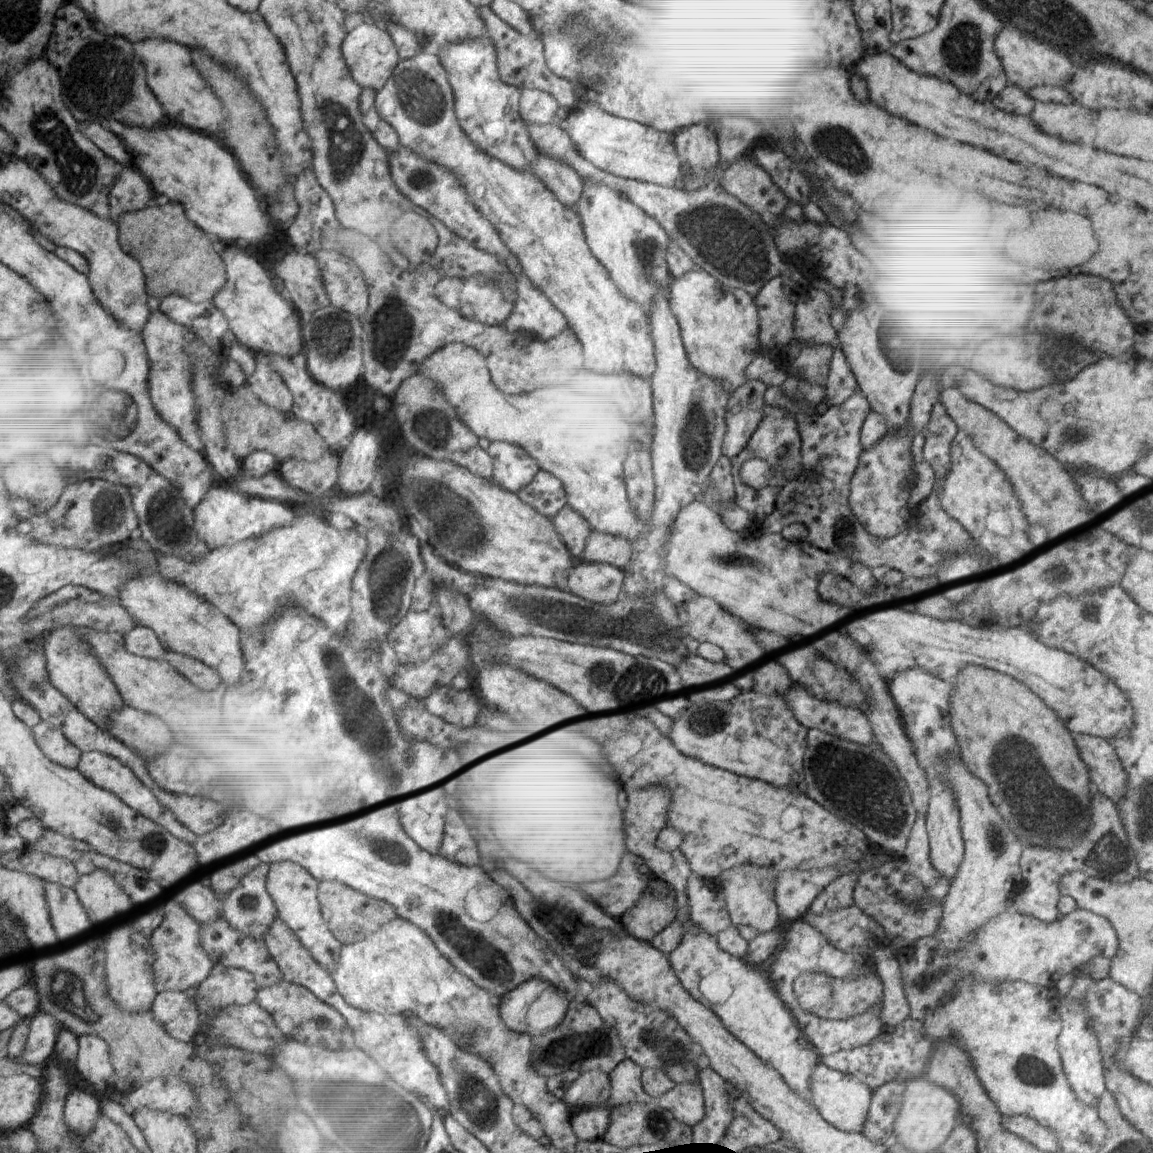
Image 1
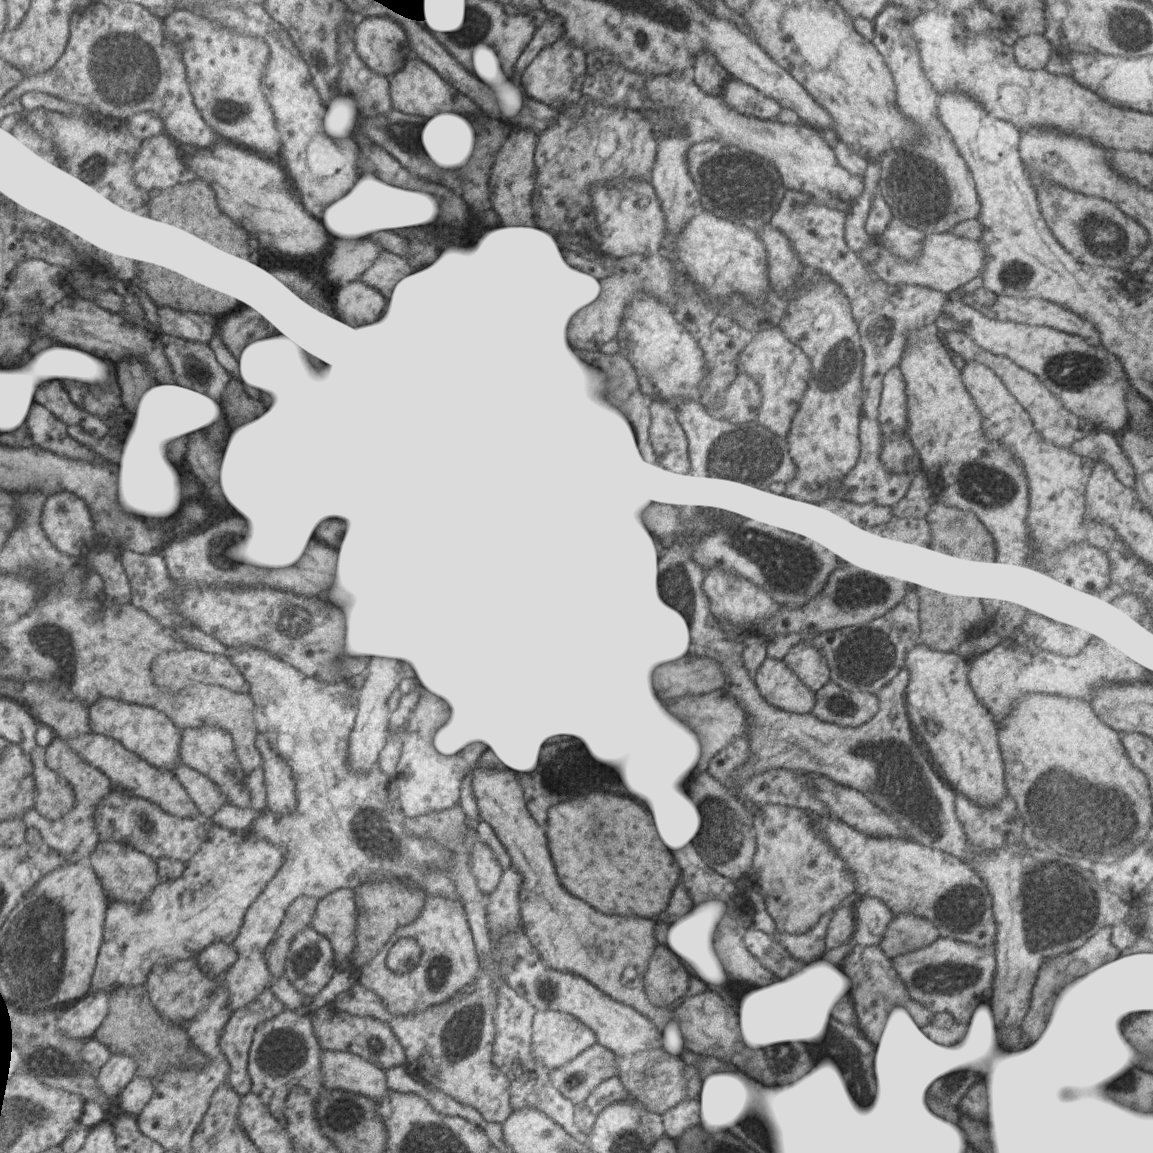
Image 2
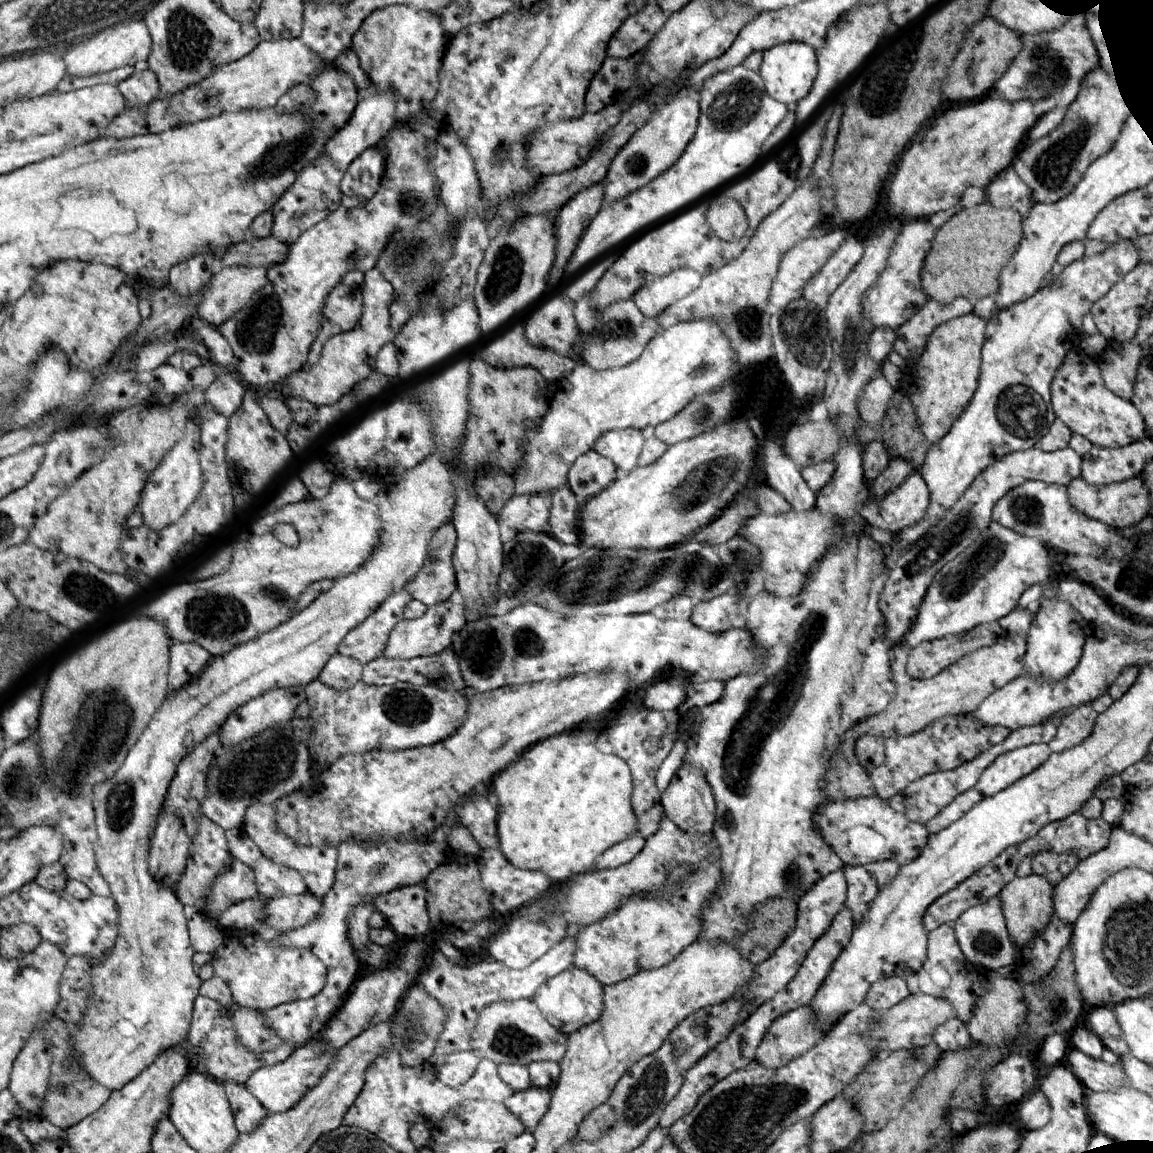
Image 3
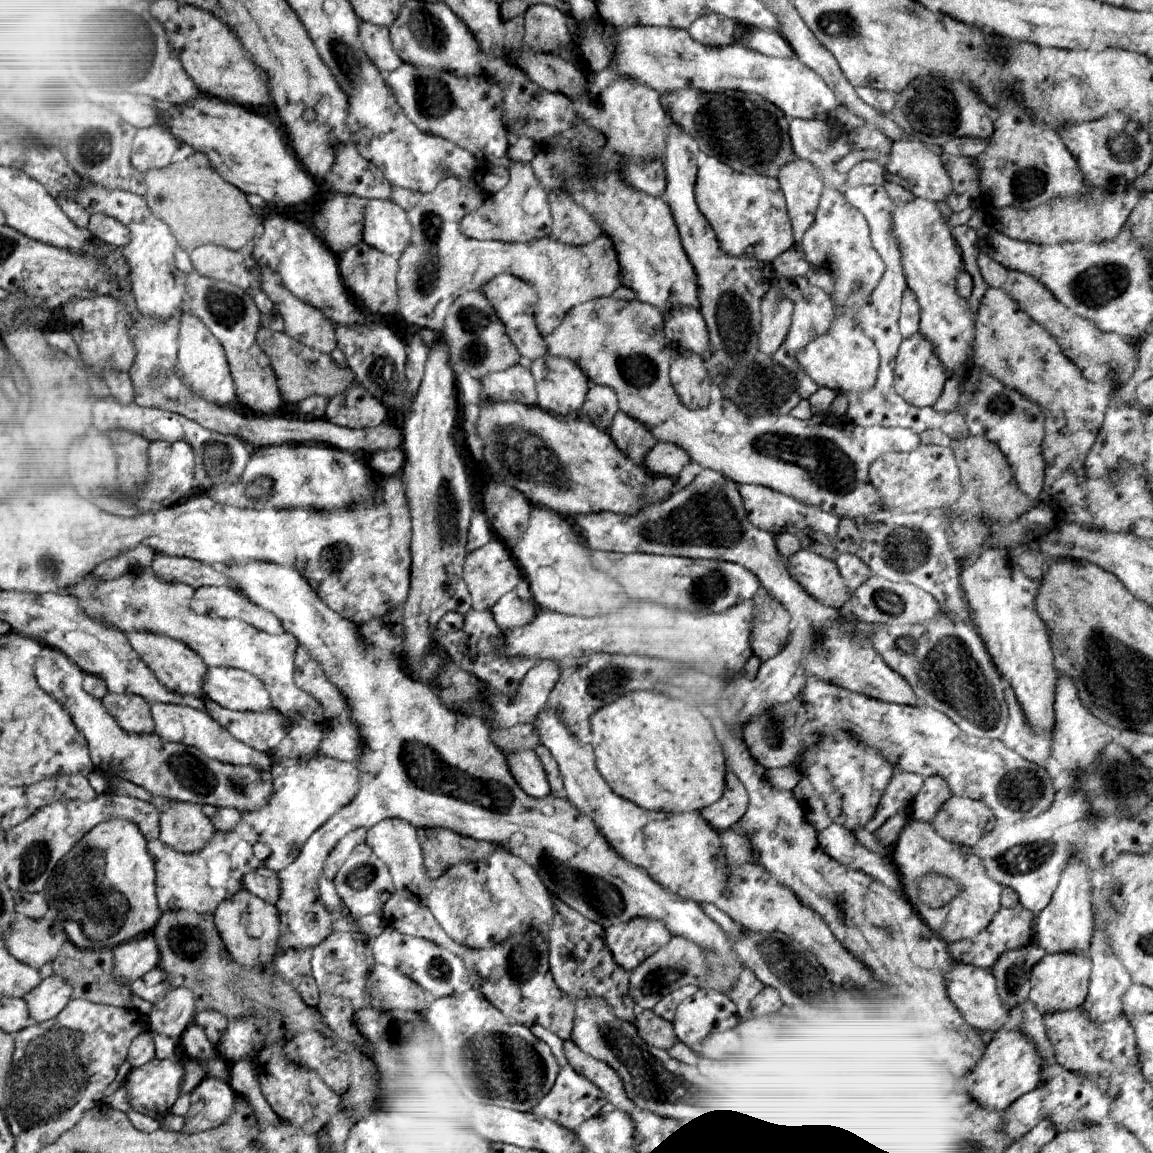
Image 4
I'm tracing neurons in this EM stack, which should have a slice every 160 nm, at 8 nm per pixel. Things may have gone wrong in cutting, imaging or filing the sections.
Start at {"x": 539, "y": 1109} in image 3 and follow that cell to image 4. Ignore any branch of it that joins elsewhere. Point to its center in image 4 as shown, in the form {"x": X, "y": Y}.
{"x": 714, "y": 1047}

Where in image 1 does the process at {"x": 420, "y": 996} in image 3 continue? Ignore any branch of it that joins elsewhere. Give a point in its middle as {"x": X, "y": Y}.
{"x": 718, "y": 1113}

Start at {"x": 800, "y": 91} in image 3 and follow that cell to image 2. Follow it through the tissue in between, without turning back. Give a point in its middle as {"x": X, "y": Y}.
{"x": 383, "y": 44}

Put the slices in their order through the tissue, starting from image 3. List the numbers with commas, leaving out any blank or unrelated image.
3, 1, 4, 2

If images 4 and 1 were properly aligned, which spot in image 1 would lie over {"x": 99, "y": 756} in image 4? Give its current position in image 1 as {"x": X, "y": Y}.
{"x": 18, "y": 793}

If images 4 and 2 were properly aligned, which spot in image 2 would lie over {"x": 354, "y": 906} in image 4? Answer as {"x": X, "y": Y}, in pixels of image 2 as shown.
{"x": 292, "y": 984}

